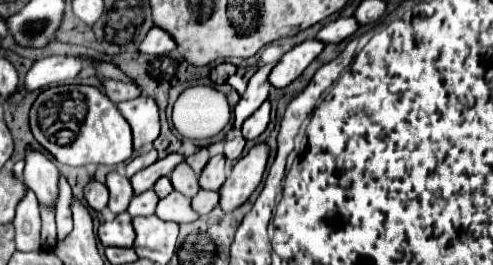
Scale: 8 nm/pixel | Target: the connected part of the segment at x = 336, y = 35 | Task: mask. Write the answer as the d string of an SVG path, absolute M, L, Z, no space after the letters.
M338 18L338 20L332 20L328 22L316 38L320 38L320 42L324 44L336 44L336 42L342 42L346 40L348 36L352 36L356 30L358 30L358 22L354 18Z

